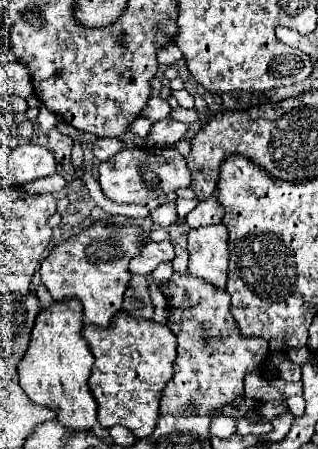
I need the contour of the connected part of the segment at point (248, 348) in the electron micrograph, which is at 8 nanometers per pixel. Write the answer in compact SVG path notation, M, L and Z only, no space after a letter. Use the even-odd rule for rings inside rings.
M174 273L162 289L168 301L168 327L178 337L174 377L166 383L160 401L160 413L166 415L212 415L216 409L244 395L244 375L252 369L264 369L268 359L268 341L244 337L230 315L230 295L214 289L210 283L192 275Z

